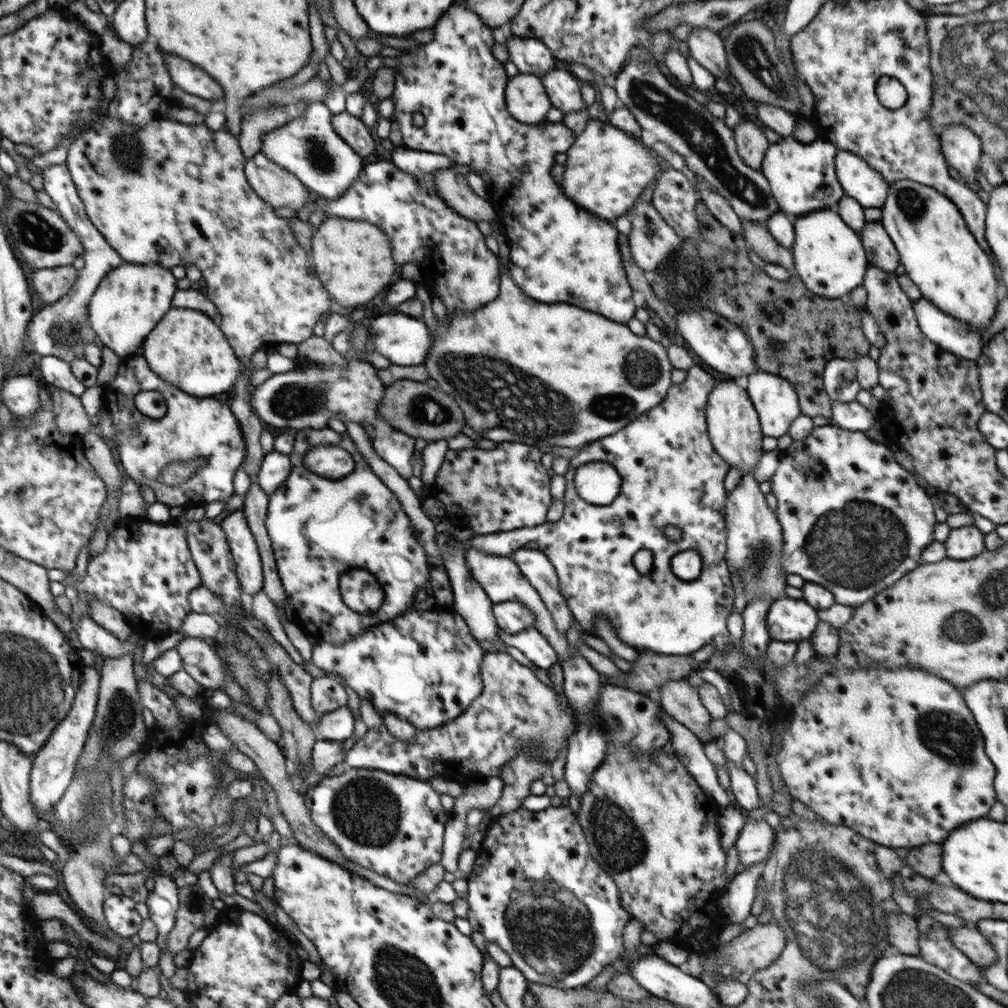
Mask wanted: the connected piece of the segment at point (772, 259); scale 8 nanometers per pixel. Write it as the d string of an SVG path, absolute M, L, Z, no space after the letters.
M740 218L745 241L752 246L762 260L766 263L778 264L778 266L784 266L796 274L793 261L793 252L791 249L780 246L776 239L770 234L770 231L763 226L760 226L757 222Z

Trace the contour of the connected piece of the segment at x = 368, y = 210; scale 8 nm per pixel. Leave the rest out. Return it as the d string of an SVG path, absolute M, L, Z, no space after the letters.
M391 160L366 163L348 190L337 199L324 197L316 199L314 211L321 210L328 216L347 218L348 220L365 220L378 226L390 240L394 262L404 266L407 262L419 262L425 272L430 272L429 288L437 295L447 308L448 314L457 312L474 312L480 306L493 302L500 294L500 272L498 256L486 244L485 236L474 221L468 220L454 212L446 201L436 192L436 171L427 172L418 178L399 169Z

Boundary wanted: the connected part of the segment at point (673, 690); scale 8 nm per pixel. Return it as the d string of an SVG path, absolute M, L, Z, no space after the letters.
M684 680L670 681L658 688L663 710L680 724L686 725L700 742L720 743L711 733L710 713L705 709L697 689Z

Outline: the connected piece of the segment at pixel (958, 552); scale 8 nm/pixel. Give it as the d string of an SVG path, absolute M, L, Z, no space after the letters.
M972 524L972 526L950 529L950 535L943 544L948 558L968 560L985 550L984 540L985 535Z

